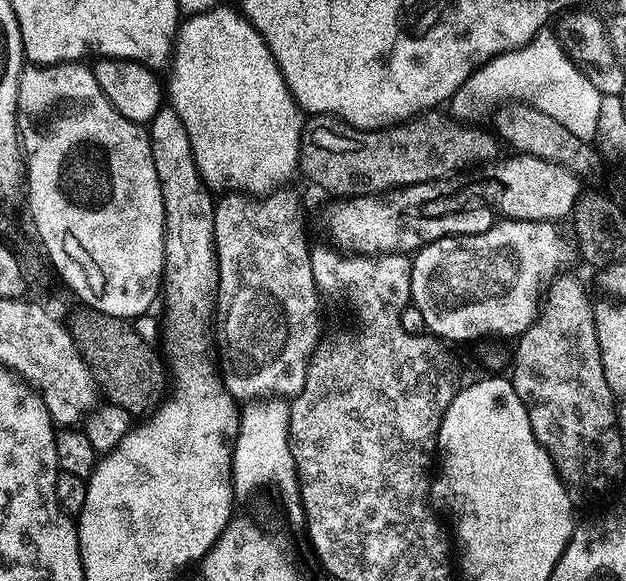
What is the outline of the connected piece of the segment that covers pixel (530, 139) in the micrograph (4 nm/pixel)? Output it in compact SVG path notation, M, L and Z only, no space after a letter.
M533 104L512 106L508 110L502 110L495 116L494 122L498 125L497 137L503 143L506 141L511 146L511 151L530 154L534 158L546 158L549 162L563 166L565 170L578 176L582 176L582 173L594 174L598 170L598 162L594 159L595 147L589 142L580 140L580 136L576 136L573 132L568 132L564 124L552 120L552 116L540 112Z

